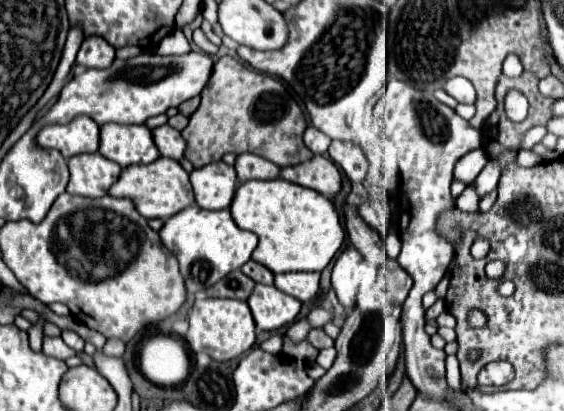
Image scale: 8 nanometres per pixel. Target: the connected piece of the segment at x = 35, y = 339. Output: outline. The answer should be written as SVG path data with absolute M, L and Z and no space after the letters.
M40 318L38 320L38 324L34 324L32 328L30 328L30 332L28 332L28 336L30 336L30 348L34 350L34 352L40 352L42 350L42 324L44 324L44 318Z

